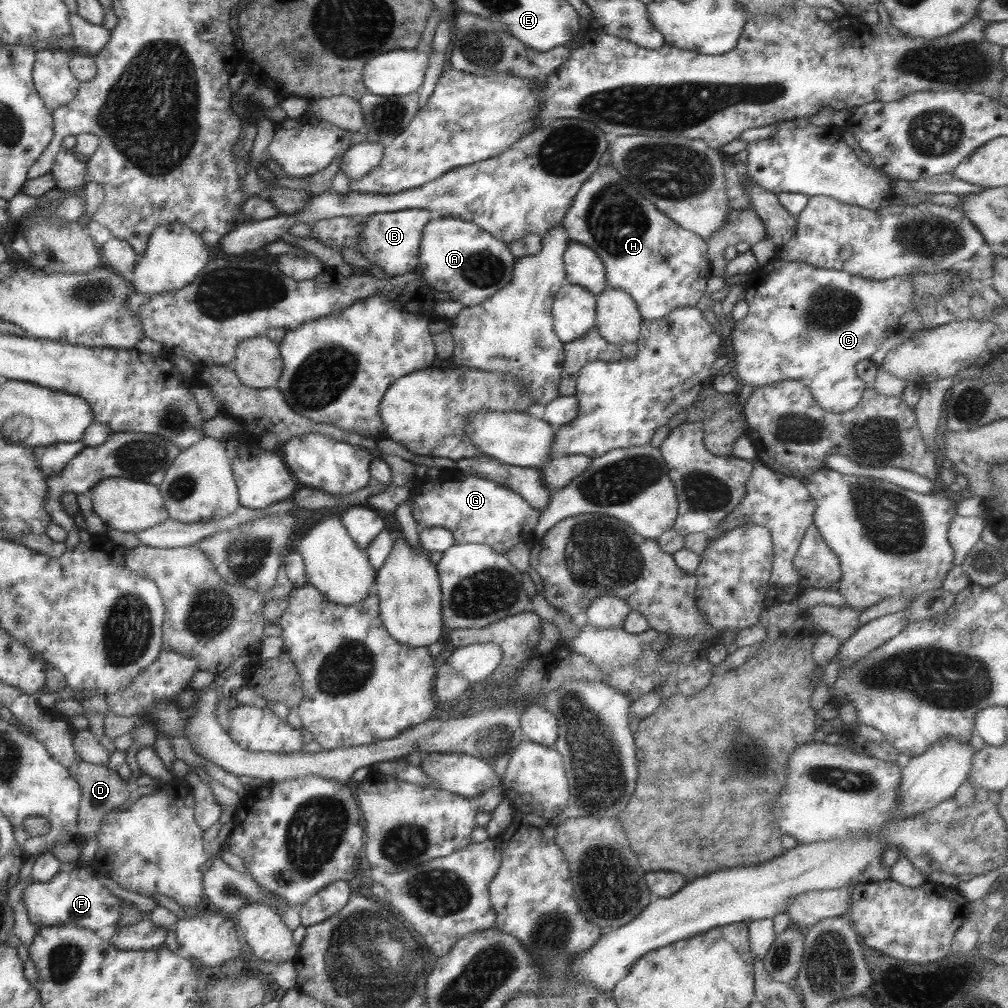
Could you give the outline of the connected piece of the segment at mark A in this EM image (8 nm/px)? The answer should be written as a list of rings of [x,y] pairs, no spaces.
[[[431,217],[421,232],[415,271],[430,289],[447,292],[451,294],[451,300],[470,307],[482,303],[507,285],[512,276],[513,264],[514,256],[507,245],[470,221],[453,217]]]

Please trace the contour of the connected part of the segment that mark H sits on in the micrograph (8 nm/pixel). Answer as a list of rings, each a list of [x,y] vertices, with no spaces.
[[[609,162],[598,166],[583,181],[560,224],[569,243],[587,246],[599,256],[605,270],[606,286],[626,292],[635,301],[643,321],[661,320],[676,308],[695,307],[706,291],[705,285],[711,276],[705,242],[658,212],[653,204],[637,194],[628,180],[610,167]]]

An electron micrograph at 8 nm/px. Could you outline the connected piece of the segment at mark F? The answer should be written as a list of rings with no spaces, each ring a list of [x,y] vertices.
[[[64,866],[47,882],[32,882],[25,886],[20,900],[36,929],[40,926],[71,924],[95,932],[99,928],[115,925],[122,907],[122,900],[92,877],[87,867],[72,869]]]

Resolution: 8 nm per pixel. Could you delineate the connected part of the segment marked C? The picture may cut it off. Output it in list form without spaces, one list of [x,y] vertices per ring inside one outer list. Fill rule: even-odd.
[[[784,262],[778,264],[773,272],[763,278],[754,278],[752,282],[747,284],[747,290],[744,295],[744,301],[747,305],[745,316],[734,323],[733,328],[727,330],[731,336],[729,344],[733,347],[734,368],[739,380],[744,385],[751,385],[753,388],[770,385],[782,380],[798,380],[807,387],[807,390],[813,395],[814,401],[825,412],[837,414],[845,412],[853,408],[861,398],[864,391],[864,382],[857,376],[855,372],[855,364],[863,359],[869,359],[871,354],[877,351],[881,344],[892,333],[898,331],[899,317],[910,308],[910,300],[912,299],[912,285],[909,275],[895,276],[886,280],[865,280],[859,276],[851,276],[847,272],[839,272],[834,269],[811,268],[805,263],[800,262]]]

